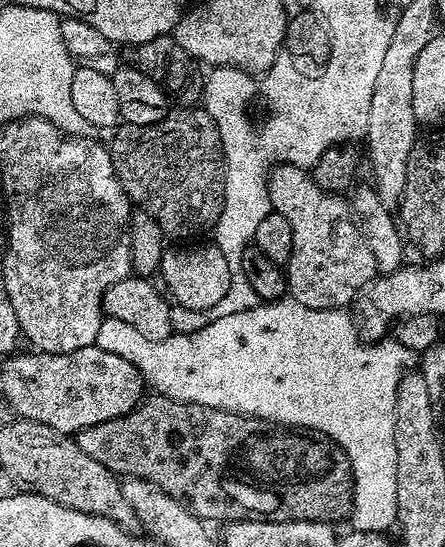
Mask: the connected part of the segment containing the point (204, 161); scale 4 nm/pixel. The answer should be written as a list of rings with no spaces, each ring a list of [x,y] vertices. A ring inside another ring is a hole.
[[[194,105],[168,109],[167,115],[157,124],[129,124],[123,122],[109,141],[115,175],[127,197],[138,209],[144,210],[162,228],[168,239],[191,240],[194,234],[203,234],[214,227],[221,216],[225,196],[223,145],[217,124],[207,115],[206,109]]]

